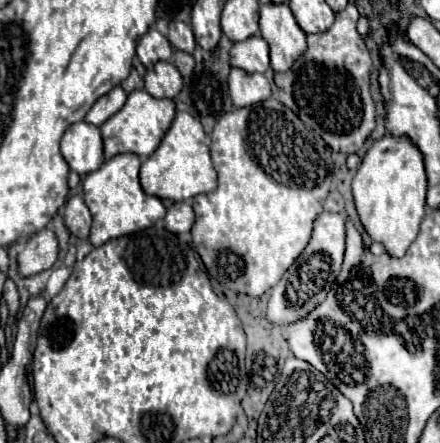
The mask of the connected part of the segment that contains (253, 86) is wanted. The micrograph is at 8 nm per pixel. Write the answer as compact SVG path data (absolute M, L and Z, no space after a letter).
M233 68L229 74L229 94L233 106L243 108L271 98L271 86L263 74L247 74L245 70Z

